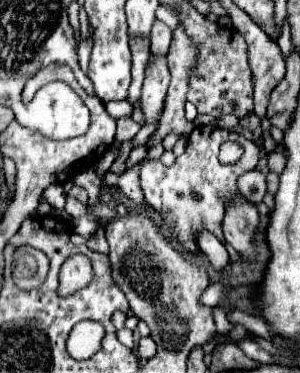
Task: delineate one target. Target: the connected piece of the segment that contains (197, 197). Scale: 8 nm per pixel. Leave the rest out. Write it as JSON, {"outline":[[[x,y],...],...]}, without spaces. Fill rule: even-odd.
{"outline":[[[196,126],[192,134],[188,136],[186,152],[176,158],[174,166],[162,168],[160,160],[150,160],[140,166],[140,186],[146,196],[146,202],[160,212],[162,220],[168,222],[172,228],[172,234],[176,236],[178,242],[182,242],[184,252],[198,254],[198,234],[200,230],[212,232],[222,244],[224,244],[224,234],[222,234],[222,220],[226,206],[230,198],[236,198],[242,194],[236,186],[238,178],[244,172],[250,172],[258,164],[258,152],[260,148],[246,140],[244,136],[236,136],[234,132],[222,130],[218,126]],[[234,140],[244,148],[242,158],[236,164],[220,164],[218,162],[218,150],[222,142]]]}

